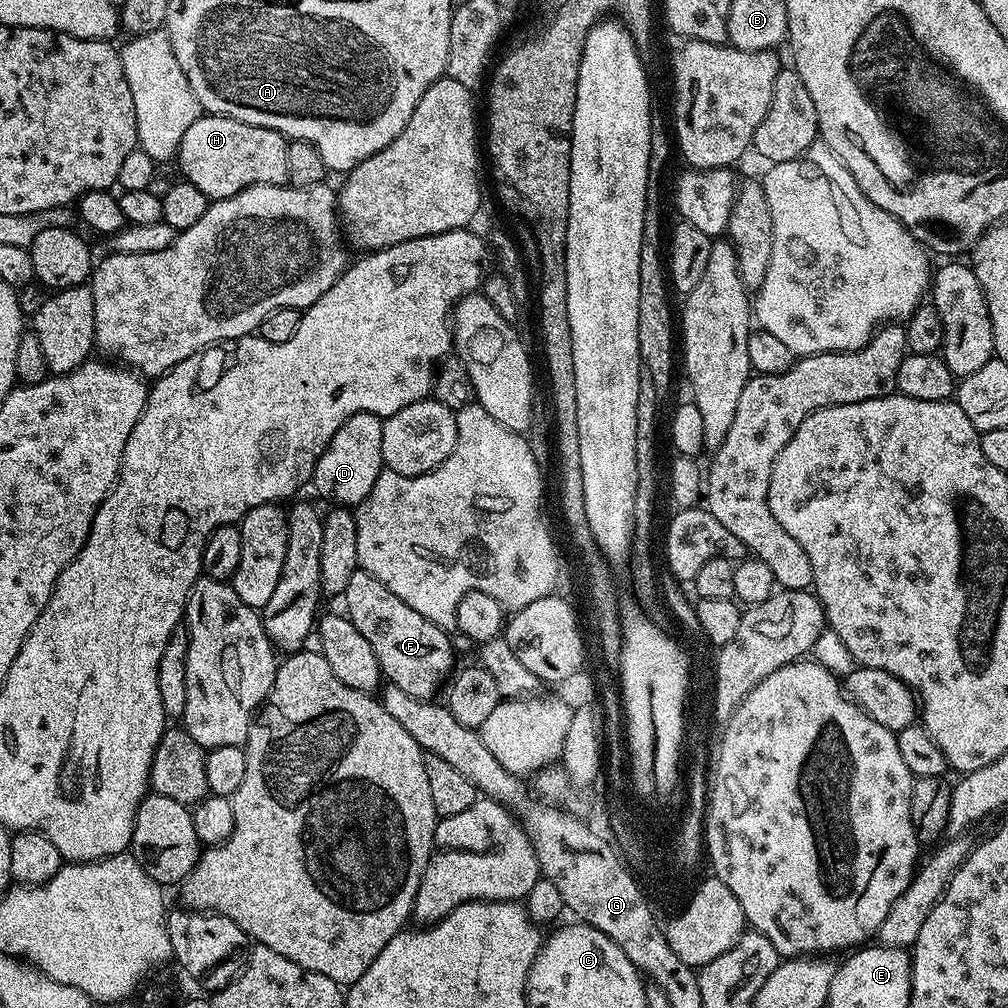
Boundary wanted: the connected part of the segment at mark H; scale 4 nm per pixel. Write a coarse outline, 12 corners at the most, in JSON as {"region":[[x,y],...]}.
{"region":[[201,114],[178,172],[209,201],[288,179],[288,140]]}

